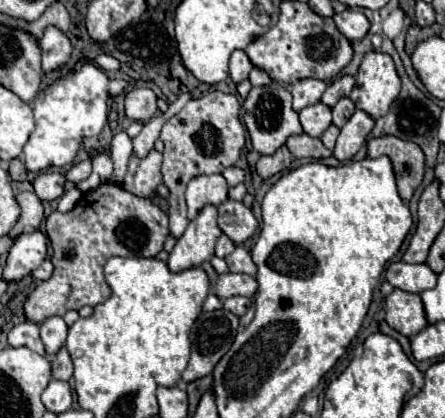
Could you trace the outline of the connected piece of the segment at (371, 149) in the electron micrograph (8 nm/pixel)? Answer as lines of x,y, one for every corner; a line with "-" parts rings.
378,137
368,141
368,157
380,157
386,155
392,161
398,193
404,203
410,201
416,187
422,183
424,177
424,153
416,143
402,141
398,137

